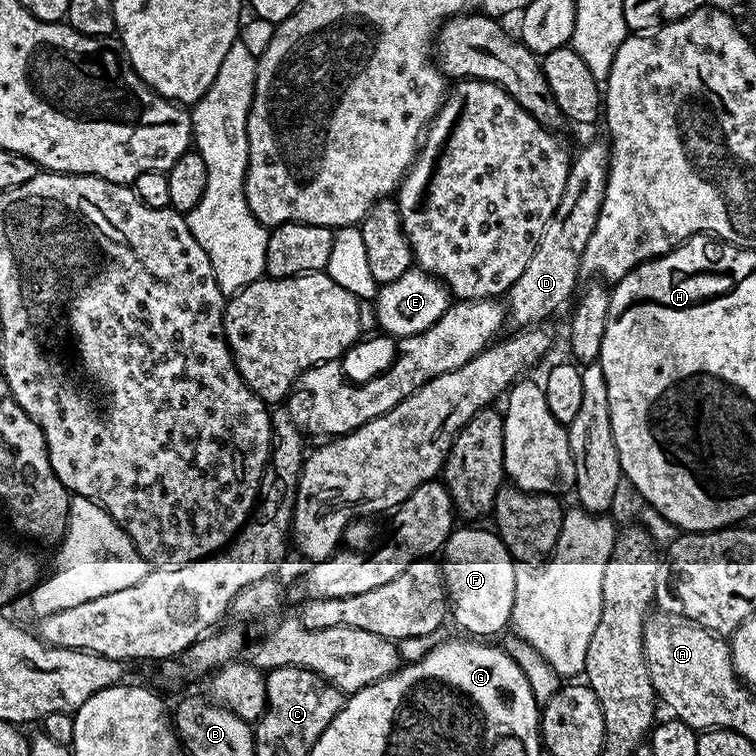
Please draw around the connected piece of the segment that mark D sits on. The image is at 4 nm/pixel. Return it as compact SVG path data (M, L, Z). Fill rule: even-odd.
M604 142L588 144L577 156L575 153L558 210L554 210L530 262L526 262L526 270L522 270L506 293L506 316L516 326L539 325L547 316L554 315L568 299L573 299L577 291L576 279L582 276L580 259L586 250L586 242L590 242L590 234L594 234L602 206L608 181L609 155L609 145Z

